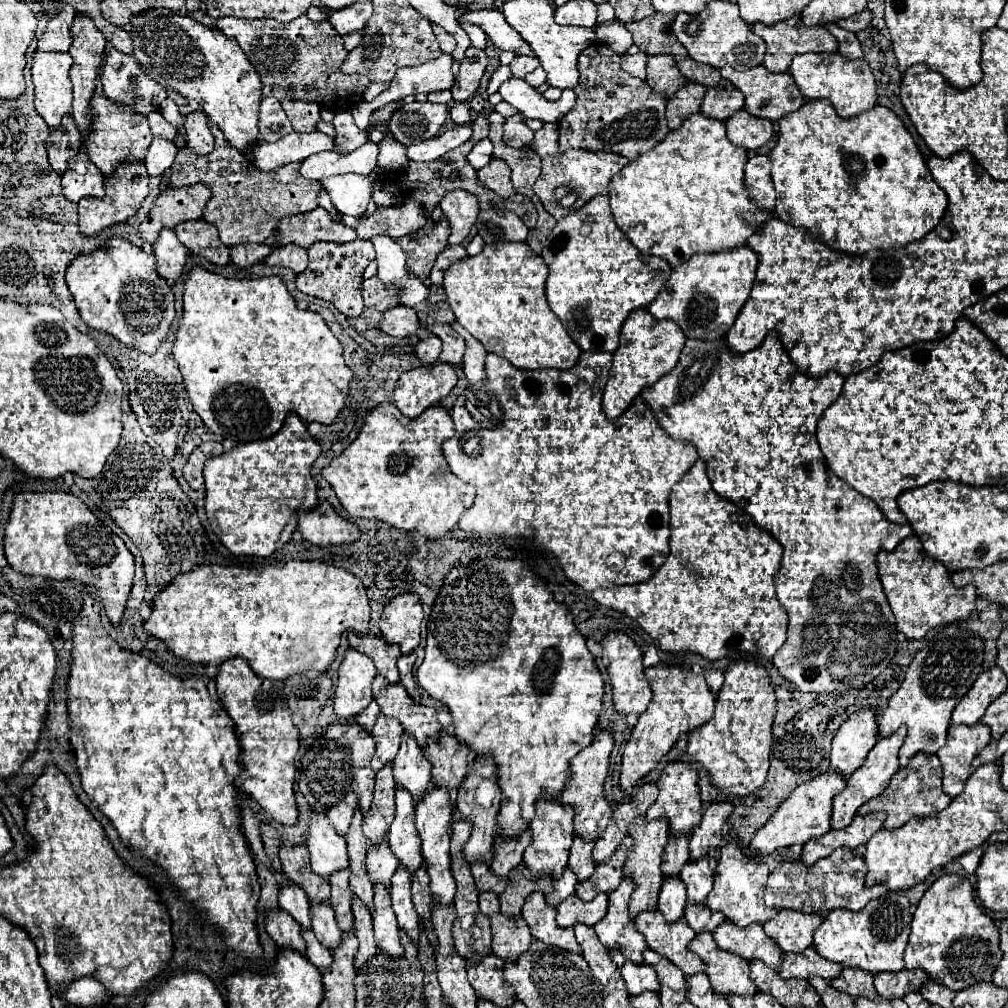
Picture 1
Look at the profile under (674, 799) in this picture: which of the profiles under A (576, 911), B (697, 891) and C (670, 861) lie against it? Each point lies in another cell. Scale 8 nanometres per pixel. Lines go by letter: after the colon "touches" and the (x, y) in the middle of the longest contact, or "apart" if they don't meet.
A: apart
B: apart
C: touches (679, 836)

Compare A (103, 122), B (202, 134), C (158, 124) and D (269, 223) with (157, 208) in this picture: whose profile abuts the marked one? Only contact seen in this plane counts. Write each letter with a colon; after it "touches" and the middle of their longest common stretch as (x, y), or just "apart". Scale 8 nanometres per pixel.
A: apart
B: apart
C: apart
D: touches (192, 184)

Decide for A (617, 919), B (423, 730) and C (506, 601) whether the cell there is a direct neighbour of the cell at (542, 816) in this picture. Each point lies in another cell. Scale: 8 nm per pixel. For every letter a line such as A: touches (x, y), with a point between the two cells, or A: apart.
A: apart
B: apart
C: touches (535, 803)

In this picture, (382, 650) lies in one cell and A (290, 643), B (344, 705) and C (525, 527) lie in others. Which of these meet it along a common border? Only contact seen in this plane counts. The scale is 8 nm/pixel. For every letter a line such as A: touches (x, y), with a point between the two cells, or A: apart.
A: touches (357, 632)
B: touches (367, 656)
C: apart

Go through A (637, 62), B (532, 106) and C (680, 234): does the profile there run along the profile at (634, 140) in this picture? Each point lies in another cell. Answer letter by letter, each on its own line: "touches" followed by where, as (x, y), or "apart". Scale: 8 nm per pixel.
A: touches (628, 72)
B: touches (571, 107)
C: touches (650, 148)

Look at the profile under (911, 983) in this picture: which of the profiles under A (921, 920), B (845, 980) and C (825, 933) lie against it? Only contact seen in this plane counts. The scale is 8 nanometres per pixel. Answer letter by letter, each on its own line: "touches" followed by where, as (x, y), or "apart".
A: touches (918, 967)
B: touches (875, 987)
C: touches (889, 971)

